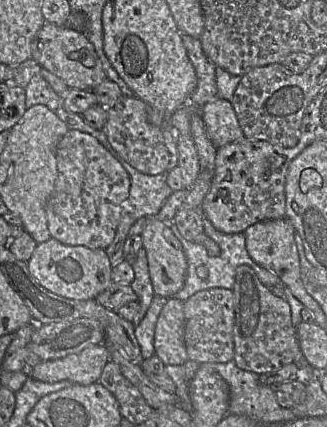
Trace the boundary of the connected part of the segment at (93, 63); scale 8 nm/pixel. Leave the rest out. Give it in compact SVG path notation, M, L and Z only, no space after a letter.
M46 22L31 47L32 59L61 78L70 88L93 90L108 77L94 45L83 31Z

